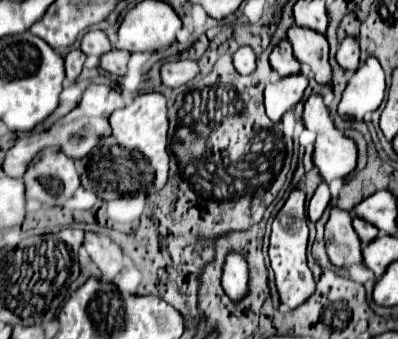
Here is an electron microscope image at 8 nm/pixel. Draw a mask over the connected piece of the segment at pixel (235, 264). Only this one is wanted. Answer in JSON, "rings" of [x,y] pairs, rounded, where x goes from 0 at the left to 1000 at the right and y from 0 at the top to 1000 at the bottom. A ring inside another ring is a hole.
{"rings":[[[578,737],[563,767],[553,838],[583,891],[603,891],[603,879],[618,879],[623,820],[628,820],[628,796],[623,796],[618,755]]]}

